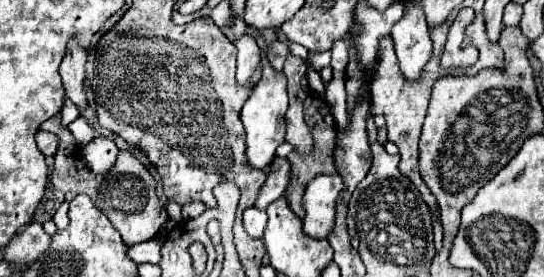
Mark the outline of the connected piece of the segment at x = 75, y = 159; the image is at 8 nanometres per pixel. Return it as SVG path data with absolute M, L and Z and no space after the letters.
M60 115L44 121L40 129L48 131L48 133L54 133L58 137L58 151L54 155L54 171L52 171L52 185L58 191L64 193L62 205L52 215L52 221L56 223L58 229L66 229L68 227L68 205L70 205L70 201L78 193L86 193L94 201L94 205L120 231L120 235L122 235L126 245L136 245L136 243L148 241L160 231L160 227L168 219L166 207L156 195L156 183L154 183L152 175L146 171L146 167L130 151L120 151L118 153L118 161L116 161L112 171L108 171L104 175L94 175L84 165L84 161L78 157L78 153L76 153L78 145L74 141L72 133L66 127L60 125Z

